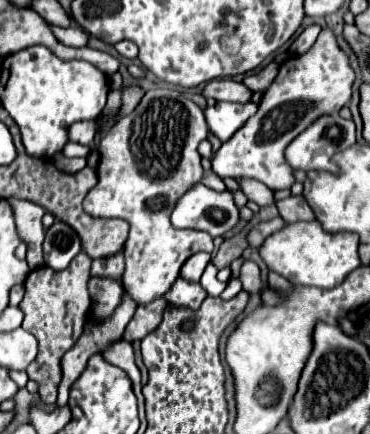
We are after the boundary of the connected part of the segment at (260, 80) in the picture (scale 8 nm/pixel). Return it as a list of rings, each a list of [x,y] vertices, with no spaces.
[[[271,62],[271,64],[267,64],[261,72],[253,74],[253,76],[245,76],[243,84],[245,84],[251,92],[265,92],[265,90],[271,86],[271,82],[275,80],[277,72],[279,72],[279,64]]]

